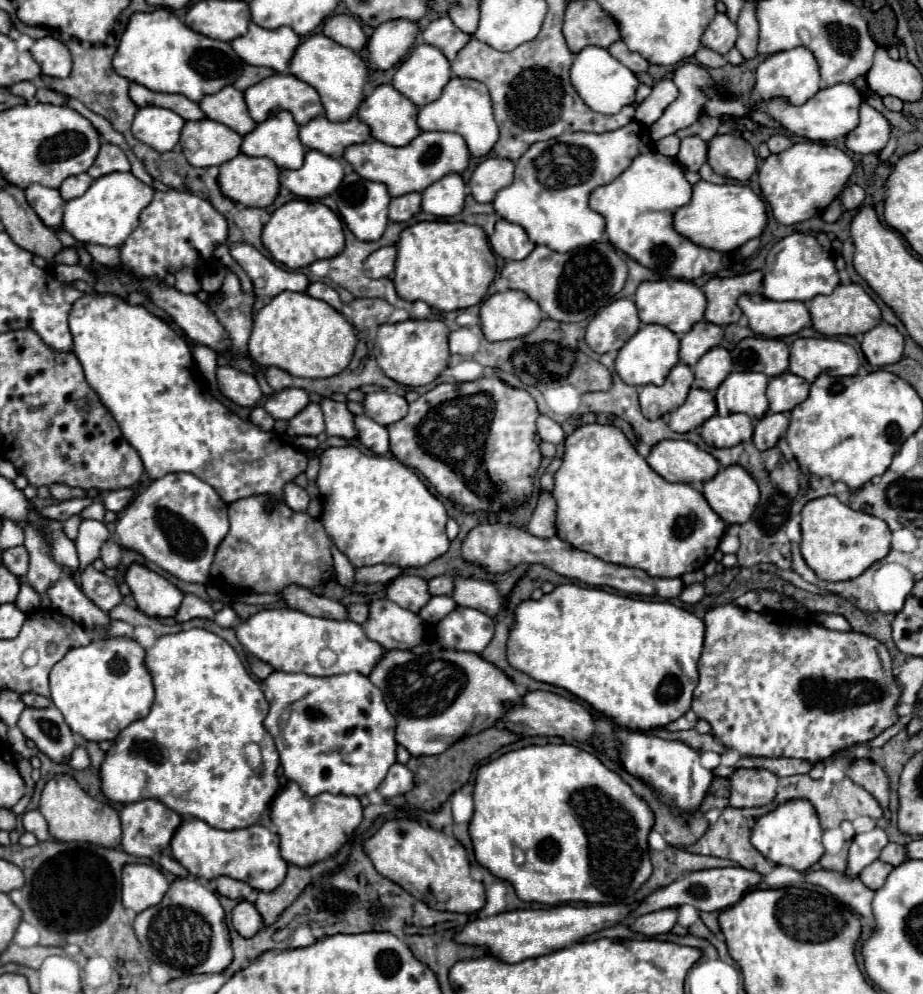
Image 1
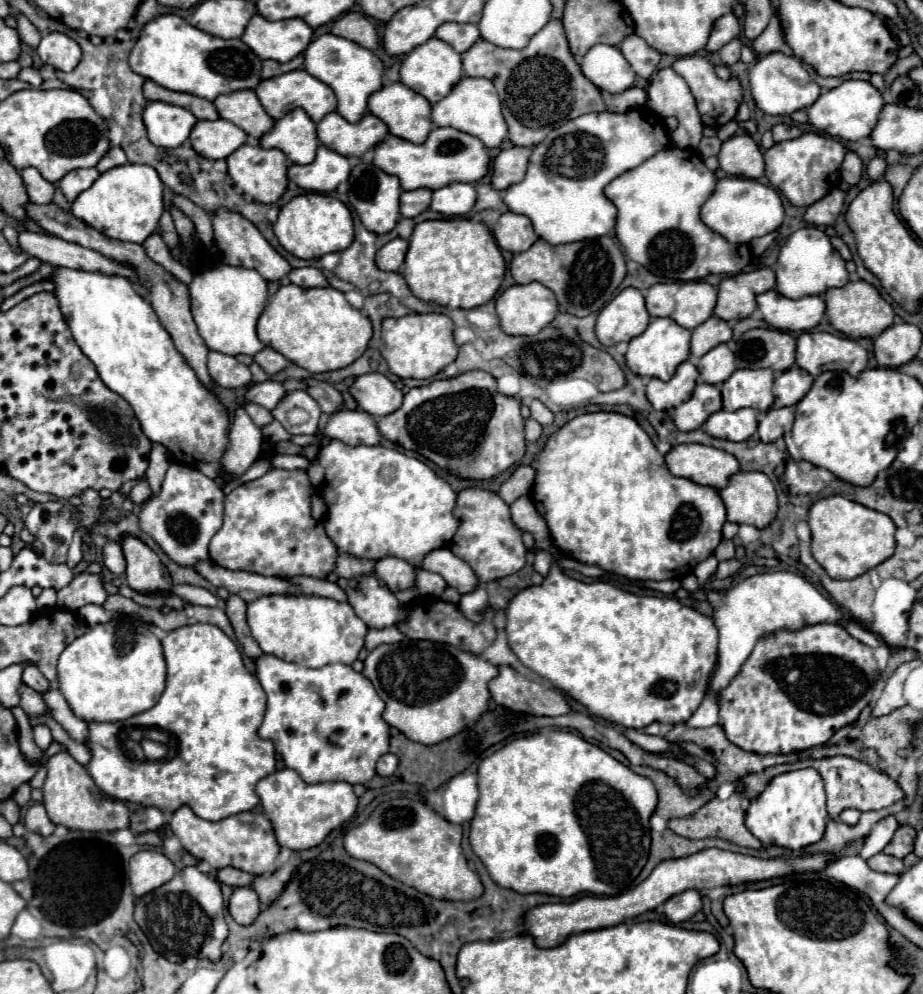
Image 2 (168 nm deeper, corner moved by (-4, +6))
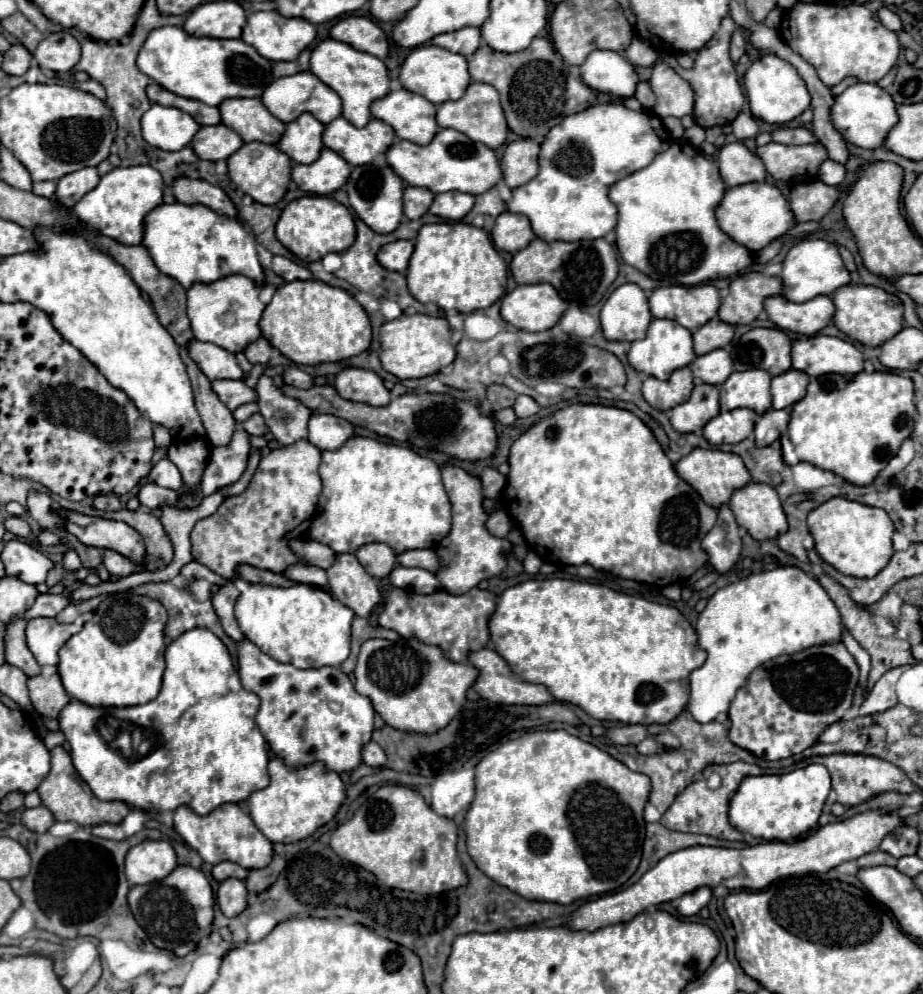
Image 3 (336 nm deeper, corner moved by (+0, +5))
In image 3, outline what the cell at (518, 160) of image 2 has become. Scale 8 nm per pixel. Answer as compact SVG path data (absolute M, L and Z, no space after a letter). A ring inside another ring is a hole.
M522 138L506 146L502 156L502 180L508 188L522 186L536 176L538 152L540 144L530 138Z

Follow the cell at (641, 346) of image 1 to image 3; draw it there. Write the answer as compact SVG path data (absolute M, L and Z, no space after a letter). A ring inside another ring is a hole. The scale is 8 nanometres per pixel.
M666 318L652 320L648 326L648 332L646 332L646 338L634 340L630 346L630 352L628 352L628 362L634 370L654 376L658 380L670 378L672 370L688 366L692 362L692 358L696 358L696 354L692 350L692 334L684 326L680 326L678 322L672 322Z

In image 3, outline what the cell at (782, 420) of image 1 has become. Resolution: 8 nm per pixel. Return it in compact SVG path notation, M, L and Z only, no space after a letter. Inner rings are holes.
M782 408L782 410L768 410L764 412L754 428L754 436L756 436L756 446L770 446L774 440L778 440L782 436L782 432L786 430L790 422L790 408Z

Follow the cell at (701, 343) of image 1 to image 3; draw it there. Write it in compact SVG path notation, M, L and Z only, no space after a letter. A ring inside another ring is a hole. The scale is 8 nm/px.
M712 318L710 322L700 326L692 334L694 352L696 352L696 356L700 356L700 354L708 354L708 350L724 348L726 344L730 344L732 336L734 336L734 328L730 324L720 322L720 318Z

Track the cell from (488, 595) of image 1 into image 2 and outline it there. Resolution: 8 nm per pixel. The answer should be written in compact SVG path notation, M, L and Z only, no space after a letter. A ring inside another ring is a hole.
M446 547L434 549L432 553L428 553L422 561L422 569L442 575L444 581L448 583L448 587L454 587L462 595L470 593L478 587L478 579L472 573L470 565L466 561L462 561L460 557L456 557Z

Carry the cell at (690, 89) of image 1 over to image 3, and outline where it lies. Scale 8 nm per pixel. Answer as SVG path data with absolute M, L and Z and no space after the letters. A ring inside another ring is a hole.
M726 16L720 24L720 30L712 36L712 40L698 52L694 68L684 70L678 66L678 62L672 56L666 56L666 62L676 70L678 76L682 76L696 94L696 110L694 110L694 122L700 124L702 128L712 128L712 126L726 126L730 124L738 114L744 104L744 94L738 84L738 76L734 72L734 64L728 56L728 46L730 46L730 36L734 32L736 24L730 16Z

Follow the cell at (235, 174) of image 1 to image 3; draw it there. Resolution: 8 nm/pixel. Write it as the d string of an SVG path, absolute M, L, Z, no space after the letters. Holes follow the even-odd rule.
M264 142L244 144L238 152L234 152L228 158L230 180L236 184L236 188L240 188L244 194L252 196L252 200L258 204L272 206L282 200L282 196L286 194L288 182L290 182L290 170L292 170L290 158L284 152L280 152L276 146L264 144Z

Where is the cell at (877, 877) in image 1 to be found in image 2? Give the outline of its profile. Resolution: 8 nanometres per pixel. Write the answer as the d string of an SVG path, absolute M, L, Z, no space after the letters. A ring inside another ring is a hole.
M878 853L878 855L870 857L866 863L868 863L870 869L880 871L880 873L902 873L902 871L904 871L902 859L888 857L888 855L884 855L884 853Z

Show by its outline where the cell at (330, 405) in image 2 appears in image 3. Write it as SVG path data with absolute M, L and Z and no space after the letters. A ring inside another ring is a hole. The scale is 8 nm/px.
M296 366L286 368L286 372L284 372L284 382L286 382L288 386L296 386L296 388L312 388L312 386L314 386L312 376L308 376L304 370L300 370L300 368L296 368Z

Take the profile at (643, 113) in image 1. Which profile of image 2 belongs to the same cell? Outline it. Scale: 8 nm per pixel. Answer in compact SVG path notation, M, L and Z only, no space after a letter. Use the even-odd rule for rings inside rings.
M660 69L650 85L648 85L648 107L656 113L656 115L674 115L678 119L678 127L676 131L672 133L672 143L676 147L682 147L682 149L696 149L700 139L702 139L702 121L700 121L700 113L696 109L696 101L694 101L694 95L690 91L690 87L686 85L686 81L674 73L674 69Z

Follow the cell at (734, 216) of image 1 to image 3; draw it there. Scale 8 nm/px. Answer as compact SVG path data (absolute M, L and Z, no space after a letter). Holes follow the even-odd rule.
M766 182L740 184L728 188L724 192L722 202L716 206L716 220L724 234L728 234L734 242L746 246L752 252L758 252L794 226L792 212L788 210L788 200L776 186Z

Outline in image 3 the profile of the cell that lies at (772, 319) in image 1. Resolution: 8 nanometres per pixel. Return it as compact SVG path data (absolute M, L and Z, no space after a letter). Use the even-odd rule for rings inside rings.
M778 294L764 300L764 310L780 330L814 336L832 320L834 304L830 296L816 296L796 304Z

